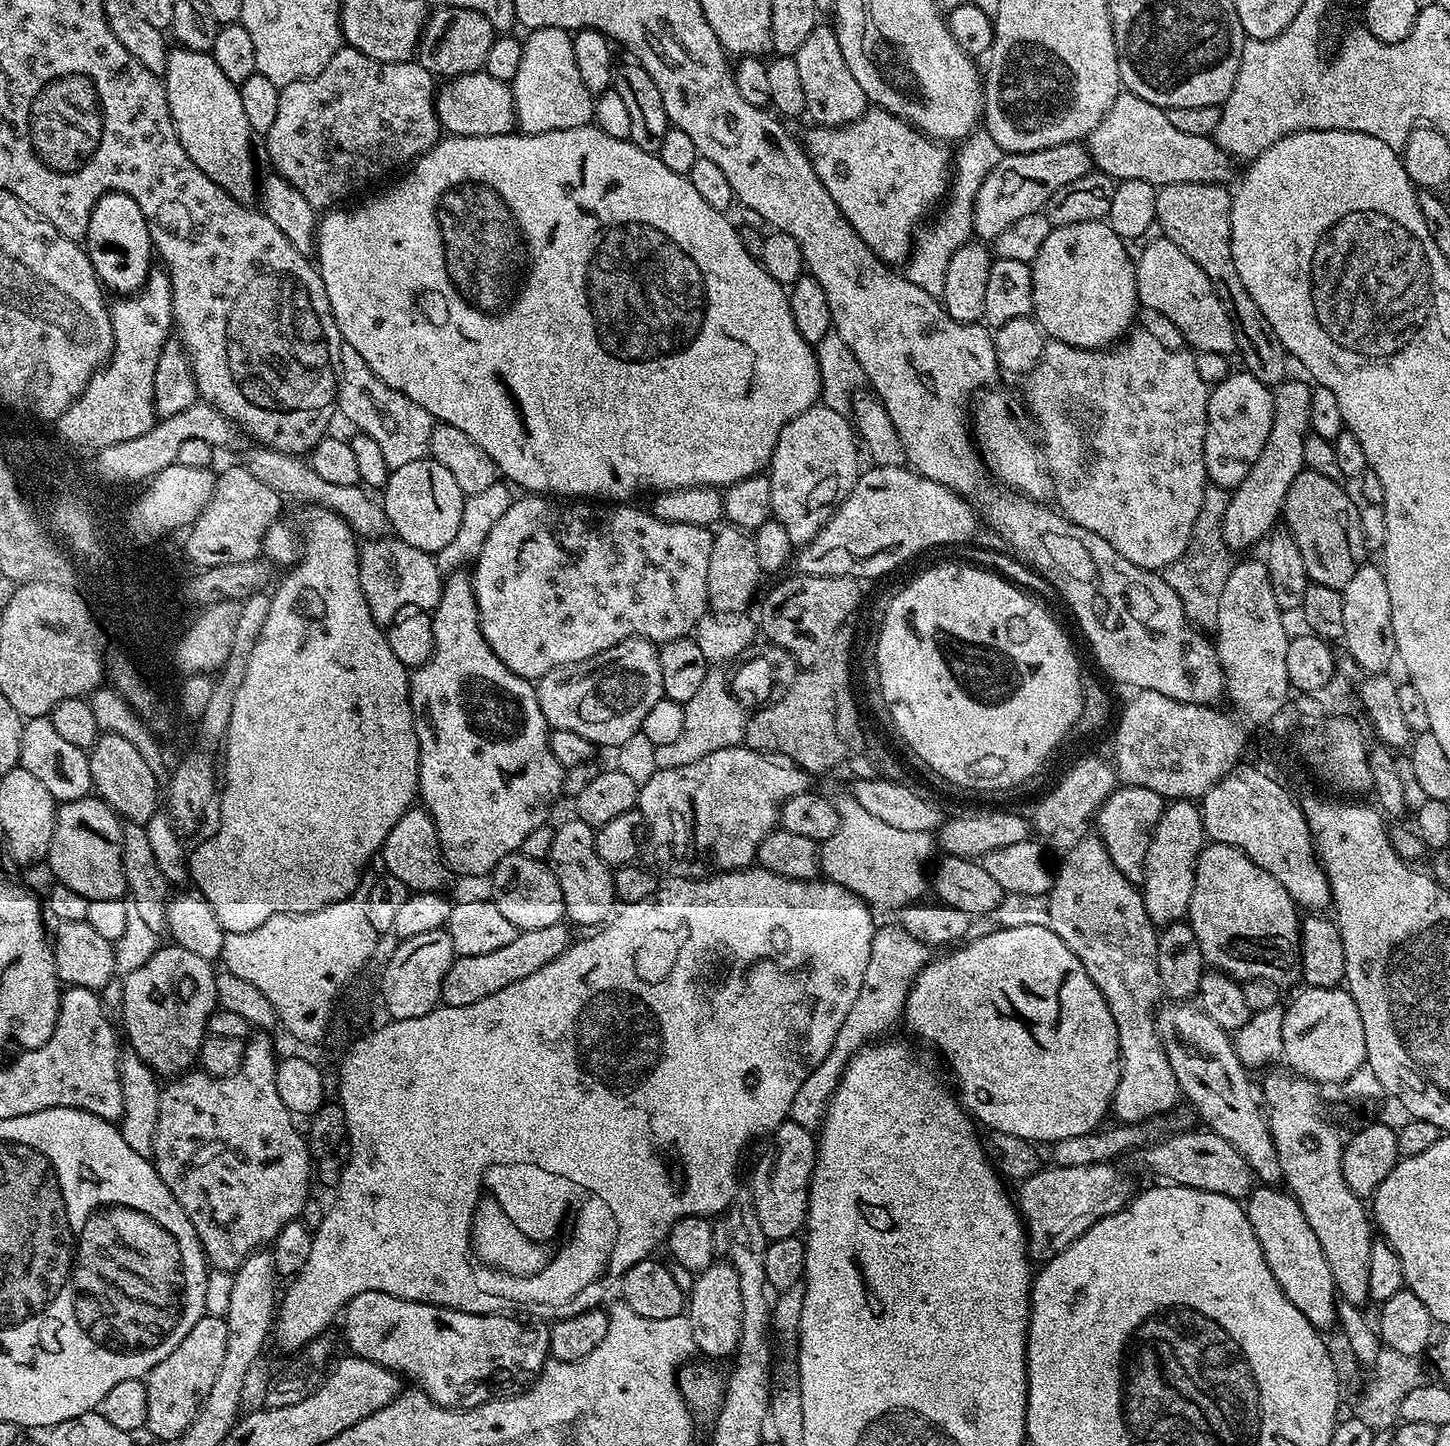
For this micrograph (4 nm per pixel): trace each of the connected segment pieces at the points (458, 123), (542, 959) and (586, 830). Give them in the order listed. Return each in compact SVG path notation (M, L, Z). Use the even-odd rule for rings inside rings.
M483 70L453 76L439 85L436 116L441 129L454 136L506 136L517 131L516 103L509 81L490 78Z
M561 922L554 926L542 926L542 930L517 931L514 942L502 946L502 950L490 950L490 954L457 956L450 970L446 970L441 1001L447 1006L470 1006L470 1002L482 1002L482 998L490 998L490 994L506 990L510 982L518 982L534 974L534 970L542 970L546 962L554 962L558 954L567 950L570 943L567 927L567 923Z
M569 818L565 824L557 823L555 830L554 842L550 846L546 863L552 869L554 878L558 878L565 917L573 925L576 923L588 928L584 930L595 929L613 915L618 904L612 881L613 869L606 862L602 862L598 854L595 828L581 820Z

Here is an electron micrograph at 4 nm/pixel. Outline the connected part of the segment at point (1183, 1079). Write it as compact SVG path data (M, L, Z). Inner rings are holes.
M1195 1003L1166 1004L1157 1011L1156 1029L1183 1099L1192 1103L1207 1131L1226 1138L1226 1142L1238 1150L1261 1185L1283 1185L1282 1162L1278 1162L1278 1150L1274 1150L1274 1138L1262 1107L1261 1089L1252 1085L1249 1069L1234 1050L1232 1036Z

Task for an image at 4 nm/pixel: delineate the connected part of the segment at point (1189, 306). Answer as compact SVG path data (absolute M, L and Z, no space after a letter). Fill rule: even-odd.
M1166 238L1149 239L1140 257L1135 257L1136 295L1139 303L1152 312L1165 316L1184 335L1183 343L1197 353L1209 352L1212 356L1224 356L1236 352L1236 335L1227 304L1223 304L1210 286L1210 278L1194 262L1194 258L1182 254L1174 242Z

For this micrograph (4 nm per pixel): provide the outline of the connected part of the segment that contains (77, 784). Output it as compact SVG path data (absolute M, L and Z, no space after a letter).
M33 716L25 723L19 767L30 770L34 778L41 780L57 802L81 800L93 791L88 752L73 746L71 742L65 742L58 730L54 730L48 716Z

